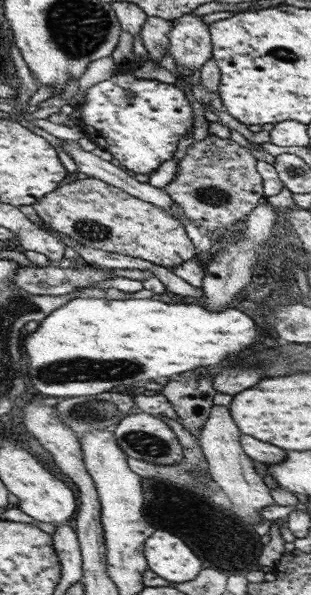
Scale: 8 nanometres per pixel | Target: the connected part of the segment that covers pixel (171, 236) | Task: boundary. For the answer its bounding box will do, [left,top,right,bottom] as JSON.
[33,177,196,267]

